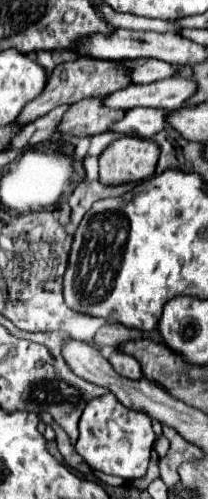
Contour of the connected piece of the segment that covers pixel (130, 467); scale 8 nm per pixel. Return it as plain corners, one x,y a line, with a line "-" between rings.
111,393
91,399
79,421
79,439
75,451
95,469
107,475
119,475
123,479
139,479
147,473
147,463
155,433
149,415
139,411
127,411

